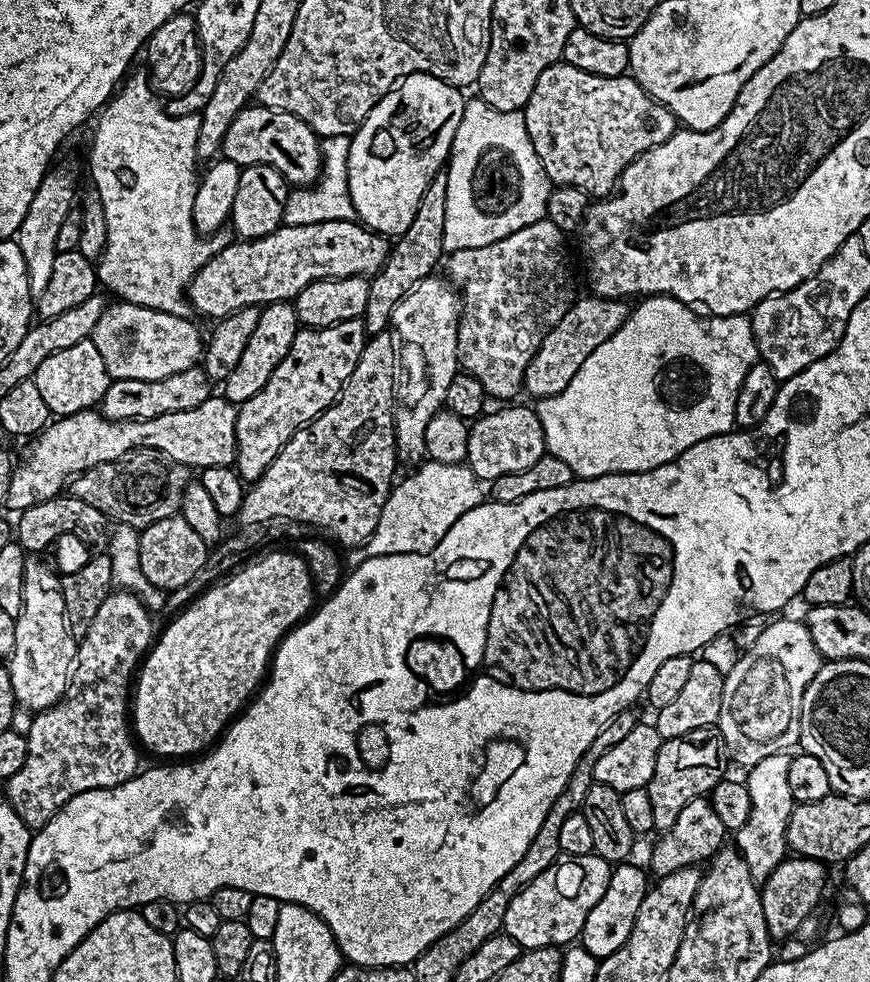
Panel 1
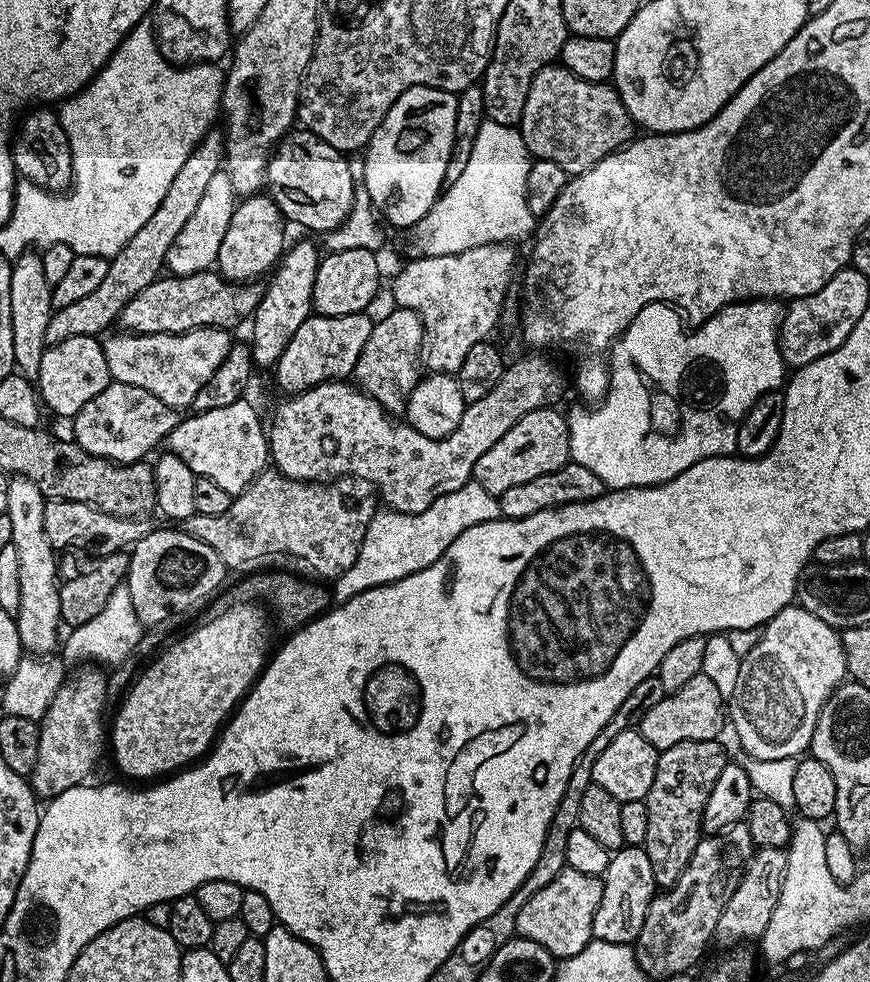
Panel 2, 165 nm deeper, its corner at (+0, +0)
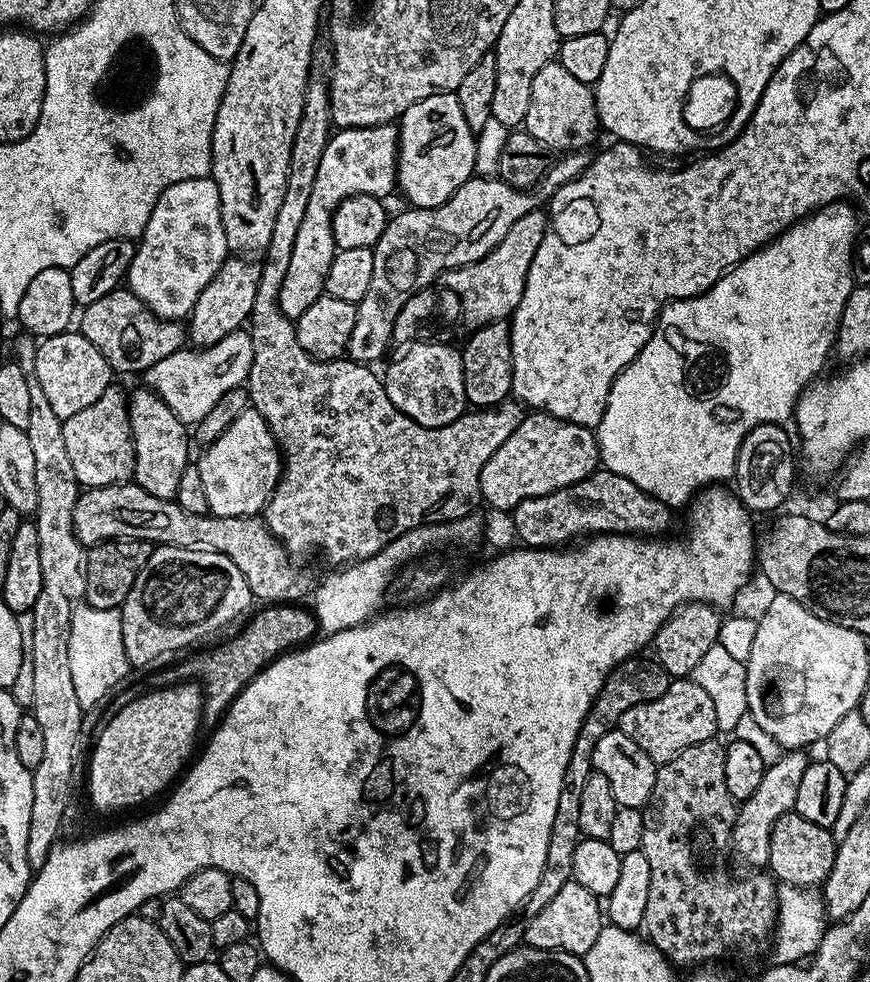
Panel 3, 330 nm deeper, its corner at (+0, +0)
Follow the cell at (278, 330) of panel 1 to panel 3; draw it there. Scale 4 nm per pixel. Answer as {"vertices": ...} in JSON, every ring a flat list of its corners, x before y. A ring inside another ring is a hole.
{"vertices":[[395,123,379,124,373,128,341,128,333,131,328,137,326,150,322,150,322,158,318,162,318,175,314,178,314,187,306,205,306,215,294,237,294,251,290,253,290,266,286,269,286,278,282,281,282,290,278,290,278,306,282,314,290,321,296,321,318,298,325,295,326,274,330,274,330,262,334,262,334,254,338,251,334,242,332,219,338,206,351,196,379,196,388,198,392,188,397,187,396,159,400,153,400,133]]}

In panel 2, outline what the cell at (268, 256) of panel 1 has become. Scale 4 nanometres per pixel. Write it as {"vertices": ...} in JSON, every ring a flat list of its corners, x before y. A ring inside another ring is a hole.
{"vertices":[[209,270,190,274,189,276,165,275,156,280,142,294,138,294,124,307,119,327,126,332,141,332,142,334,158,334,159,332,189,332,195,328,223,328,232,330,235,324,240,324,249,319,255,313,260,304,262,288,256,282,233,282,225,280,219,271]]}

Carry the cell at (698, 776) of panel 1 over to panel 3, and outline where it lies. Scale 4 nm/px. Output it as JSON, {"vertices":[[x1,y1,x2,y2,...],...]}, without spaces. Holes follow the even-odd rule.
{"vertices":[[713,738,698,742,698,746,682,750,678,758,659,765,654,790,642,809,644,829,640,847,646,854,646,862,650,862,650,895,646,897,642,928,648,931,650,943,676,966,704,966,727,952,741,952,744,956,767,953,776,927,777,881,760,870,735,880,728,869,738,804,730,790,726,790,725,745,718,741]]}

